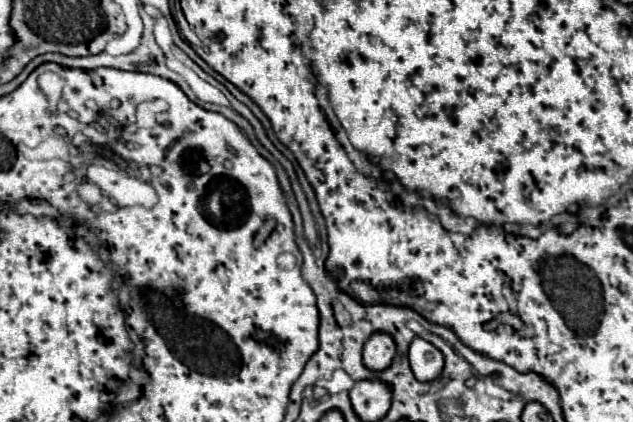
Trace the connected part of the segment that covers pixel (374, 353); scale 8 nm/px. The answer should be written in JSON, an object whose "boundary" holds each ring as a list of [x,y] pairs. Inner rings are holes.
{"boundary":[[[376,332],[364,344],[364,366],[368,370],[382,372],[382,370],[390,368],[390,362],[394,360],[394,354],[396,354],[394,340],[384,332]]]}

